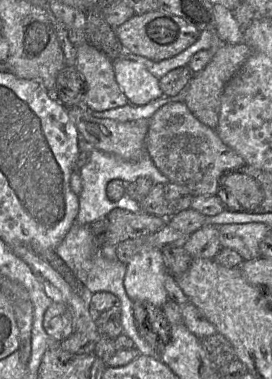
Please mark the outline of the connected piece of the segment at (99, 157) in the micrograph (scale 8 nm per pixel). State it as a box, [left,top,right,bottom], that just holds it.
[76,147,169,225]

